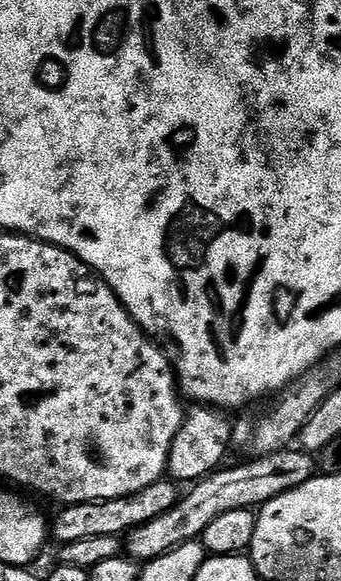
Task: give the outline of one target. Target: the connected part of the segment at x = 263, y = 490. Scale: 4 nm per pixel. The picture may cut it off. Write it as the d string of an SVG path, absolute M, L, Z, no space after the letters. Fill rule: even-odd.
M300 448L280 450L274 454L262 454L245 462L242 466L218 468L212 474L200 479L192 487L189 495L178 497L174 506L163 516L155 516L142 526L135 526L123 538L123 550L130 559L144 564L171 552L185 542L200 539L201 534L215 520L215 516L223 516L223 512L235 512L246 508L260 508L266 502L287 492L291 488L299 488L307 480L315 477L315 458Z

